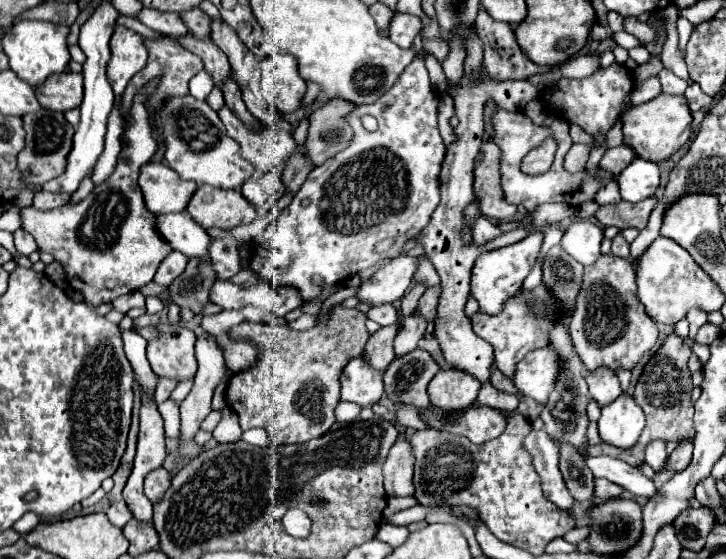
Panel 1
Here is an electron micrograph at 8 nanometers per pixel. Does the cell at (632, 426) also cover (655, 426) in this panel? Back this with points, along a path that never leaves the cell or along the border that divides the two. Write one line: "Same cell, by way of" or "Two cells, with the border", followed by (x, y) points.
Two cells, with the border (601, 441), (621, 449), (630, 449), (636, 445), (645, 428), (645, 414), (640, 405), (636, 404), (633, 396)

